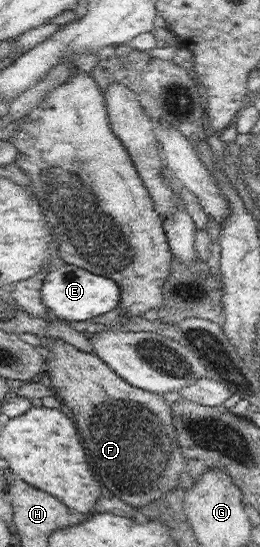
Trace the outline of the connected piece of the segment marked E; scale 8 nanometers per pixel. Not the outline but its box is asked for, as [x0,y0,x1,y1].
[42,262,120,321]

